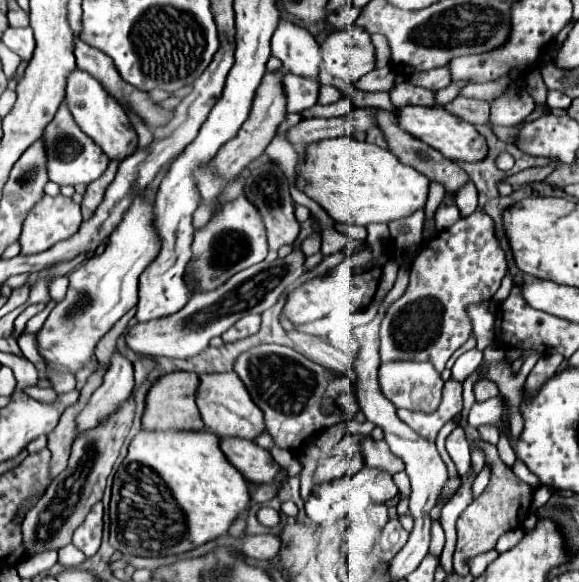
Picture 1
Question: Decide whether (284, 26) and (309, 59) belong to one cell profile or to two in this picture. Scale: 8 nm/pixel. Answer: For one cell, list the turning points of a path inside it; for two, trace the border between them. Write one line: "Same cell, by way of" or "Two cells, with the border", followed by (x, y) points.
Same cell, by way of (299, 43)

